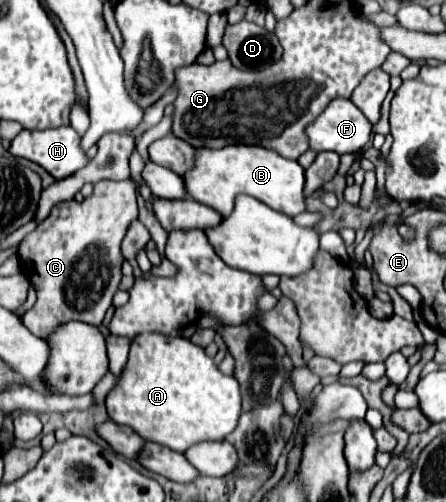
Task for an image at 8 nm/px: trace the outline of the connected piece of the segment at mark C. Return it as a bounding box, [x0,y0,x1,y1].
[17,181,137,337]

